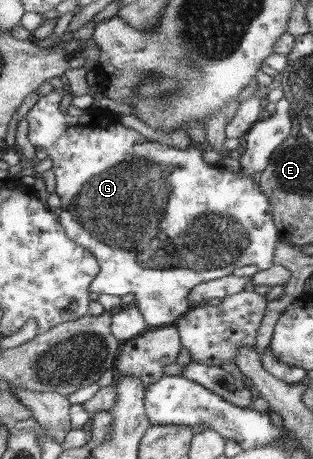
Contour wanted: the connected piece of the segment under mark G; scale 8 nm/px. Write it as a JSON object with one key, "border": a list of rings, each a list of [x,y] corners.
{"border":[[[51,91],[44,97],[39,96],[36,104],[29,110],[26,115],[28,119],[28,138],[29,142],[37,149],[45,150],[47,156],[51,158],[53,174],[56,178],[55,194],[61,198],[61,210],[63,213],[59,216],[59,223],[72,242],[78,246],[85,247],[87,251],[95,256],[98,263],[101,264],[101,273],[94,280],[92,290],[98,295],[108,294],[111,296],[123,297],[127,294],[133,294],[136,297],[134,306],[139,309],[143,315],[144,321],[148,328],[155,328],[165,325],[176,325],[179,317],[187,313],[191,308],[189,297],[191,290],[195,286],[202,285],[216,279],[227,277],[241,266],[257,266],[261,271],[268,270],[274,265],[274,251],[277,249],[277,240],[279,232],[273,221],[271,204],[269,197],[263,194],[256,179],[243,175],[239,172],[223,172],[217,168],[217,164],[203,164],[203,152],[195,148],[192,142],[186,150],[177,149],[157,141],[149,141],[133,128],[128,128],[121,123],[119,114],[90,106],[85,109],[83,114],[70,116],[61,111],[59,103],[63,93]]]}

